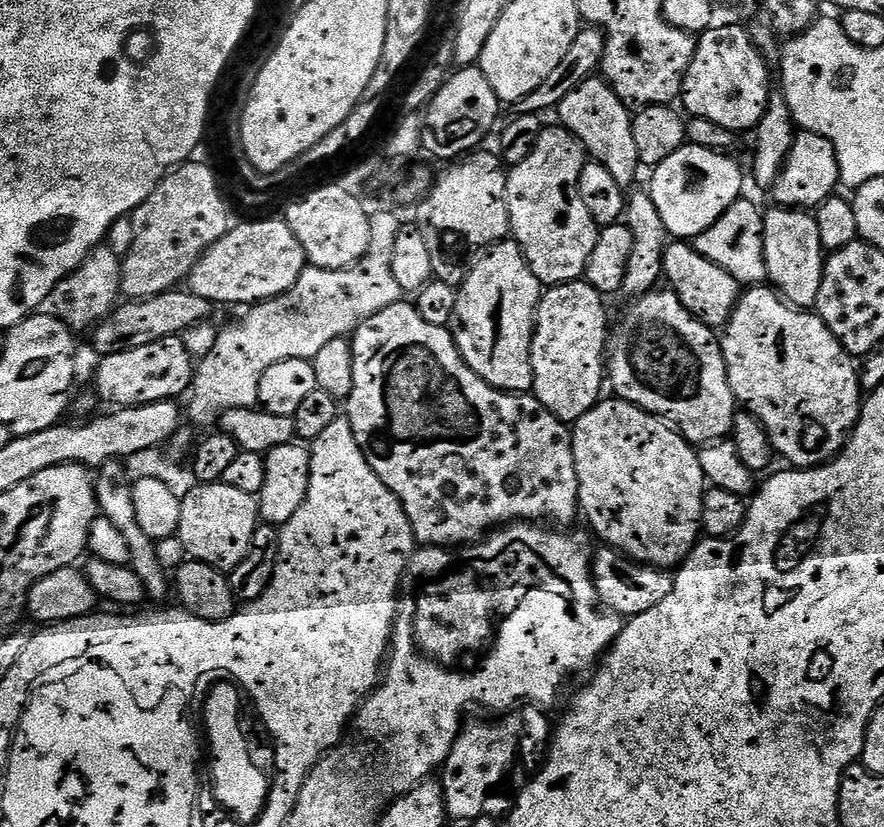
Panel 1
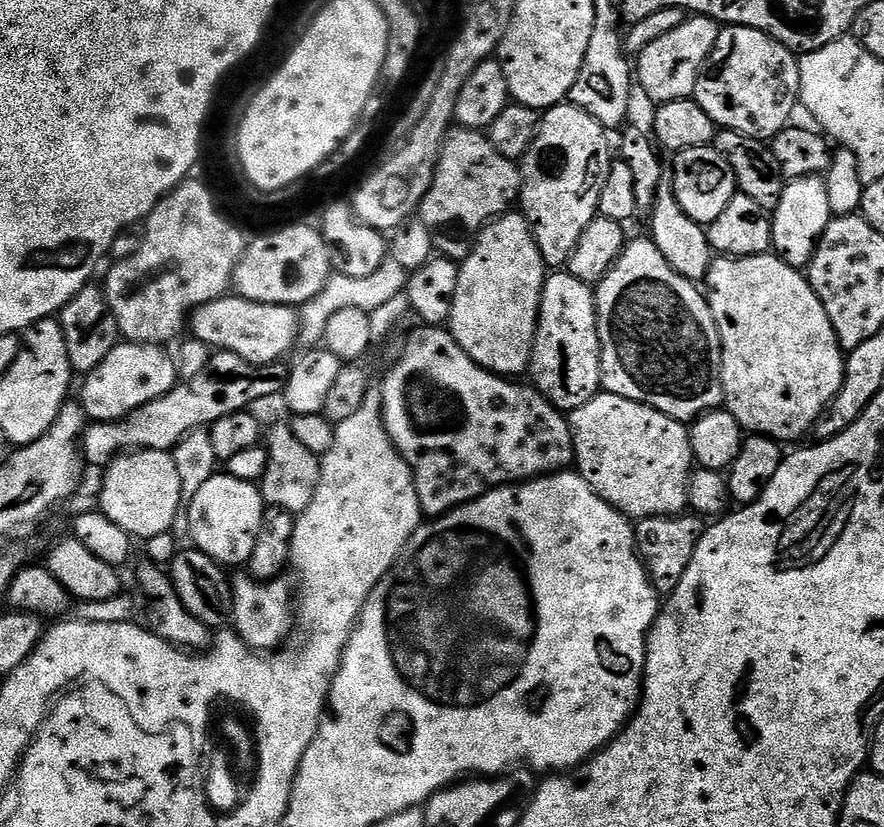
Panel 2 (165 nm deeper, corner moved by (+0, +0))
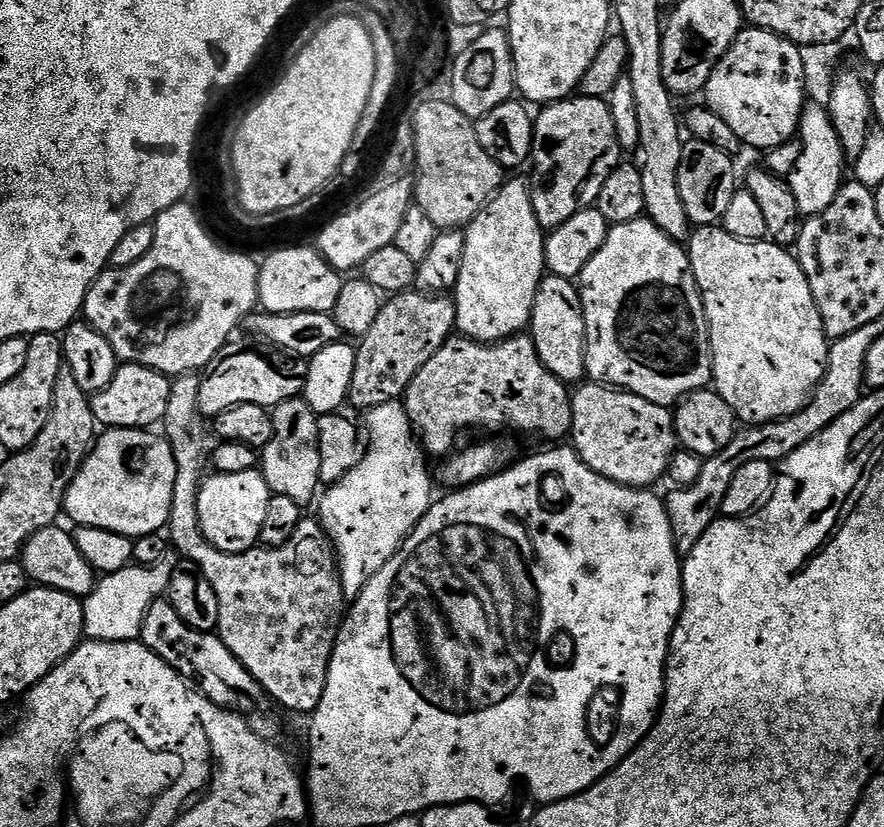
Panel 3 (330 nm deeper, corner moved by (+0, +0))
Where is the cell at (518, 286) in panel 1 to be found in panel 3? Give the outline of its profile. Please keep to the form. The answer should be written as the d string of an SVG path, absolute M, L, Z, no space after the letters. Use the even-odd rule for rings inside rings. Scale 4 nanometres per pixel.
M505 179L500 189L492 195L487 206L476 215L464 232L464 241L466 242L466 250L462 254L462 274L458 274L458 282L454 289L454 299L456 301L456 327L455 331L461 336L467 336L469 340L478 340L482 344L494 344L497 340L505 340L507 336L514 336L523 333L532 322L532 307L536 301L536 291L540 285L540 281L546 275L544 267L544 241L546 239L545 229L540 227L538 218L534 214L534 202L532 201L532 189L529 181Z

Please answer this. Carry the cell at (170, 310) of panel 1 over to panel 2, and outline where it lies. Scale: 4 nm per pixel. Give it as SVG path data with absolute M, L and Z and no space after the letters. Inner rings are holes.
M225 294L214 302L206 302L192 313L190 332L213 350L233 352L251 364L274 364L283 361L292 347L297 347L300 318L297 309L286 304L263 304L235 294Z

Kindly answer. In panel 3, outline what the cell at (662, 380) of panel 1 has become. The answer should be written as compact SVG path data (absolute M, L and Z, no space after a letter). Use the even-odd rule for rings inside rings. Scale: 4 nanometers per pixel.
M641 218L611 225L602 250L586 262L578 287L586 322L584 367L589 381L603 382L633 392L651 404L665 406L679 405L691 392L707 389L712 384L708 323L687 247L668 237L653 220Z

